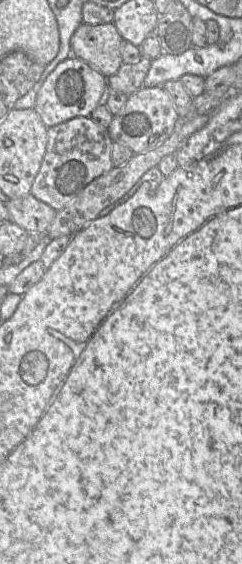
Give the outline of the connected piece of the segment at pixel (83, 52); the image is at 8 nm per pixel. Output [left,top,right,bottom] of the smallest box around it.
[70,22,123,78]

